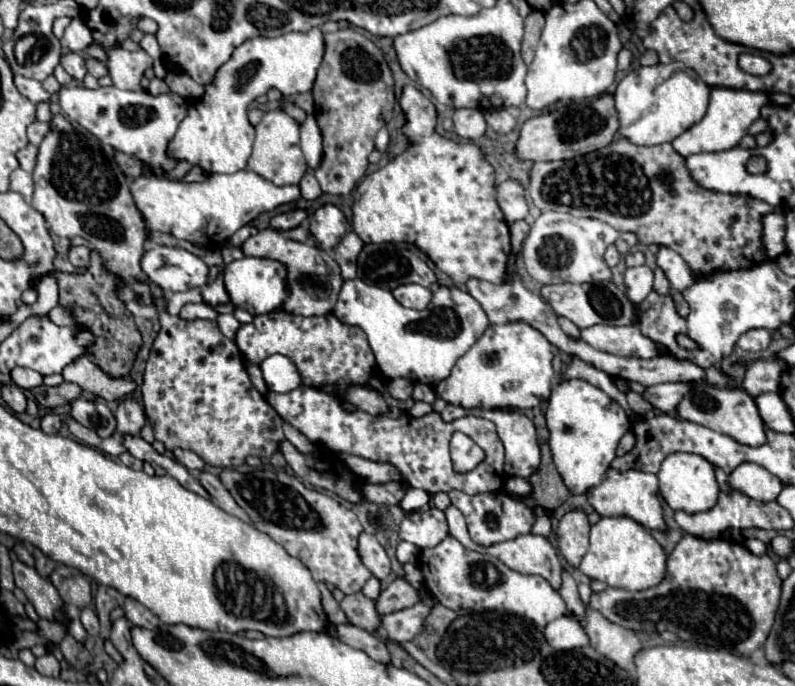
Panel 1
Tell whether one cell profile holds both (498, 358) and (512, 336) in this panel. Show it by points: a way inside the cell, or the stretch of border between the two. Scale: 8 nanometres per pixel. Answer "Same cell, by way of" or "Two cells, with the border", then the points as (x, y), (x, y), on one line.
Same cell, by way of (507, 357)

